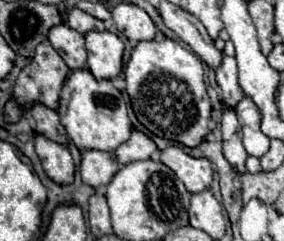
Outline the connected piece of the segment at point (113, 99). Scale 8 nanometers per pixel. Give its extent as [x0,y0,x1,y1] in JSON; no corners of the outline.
[56,68,130,152]

